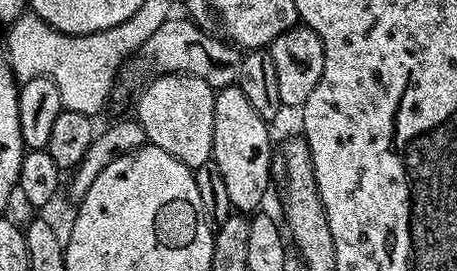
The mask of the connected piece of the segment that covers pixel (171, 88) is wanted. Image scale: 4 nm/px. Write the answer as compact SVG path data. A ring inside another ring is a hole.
M158 74L151 80L154 81L139 94L133 112L147 141L192 170L211 163L215 89L200 78L181 74Z

